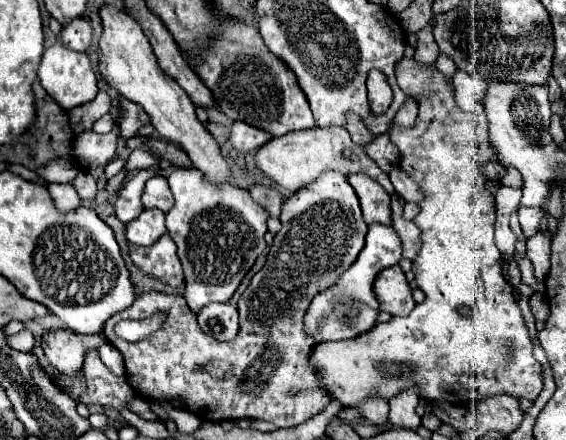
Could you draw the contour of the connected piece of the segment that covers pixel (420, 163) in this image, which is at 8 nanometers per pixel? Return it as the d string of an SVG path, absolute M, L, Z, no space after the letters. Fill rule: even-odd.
M401 60L395 74L397 84L419 104L415 128L401 128L397 124L391 124L389 134L401 152L399 166L413 180L417 180L417 184L425 192L425 200L419 204L421 212L413 220L421 228L423 240L419 256L413 260L413 272L417 286L425 292L425 300L417 304L409 316L395 316L385 324L375 324L373 330L367 330L367 334L359 334L359 338L349 338L347 342L339 340L317 344L311 354L311 364L315 366L319 376L323 376L323 384L345 408L359 406L359 402L367 400L367 394L379 394L379 398L391 400L395 394L405 392L413 386L425 400L443 400L451 404L459 404L461 400L475 404L497 394L509 394L515 398L537 398L543 388L541 364L533 358L533 344L521 308L513 296L513 288L501 274L503 260L499 248L493 242L495 200L493 194L485 188L487 178L475 168L475 164L495 160L495 154L487 142L487 118L477 118L475 114L463 112L455 104L449 80L439 70L425 70L415 60ZM459 306L469 306L473 314L463 316L459 312ZM383 360L413 362L419 366L419 370L405 378L387 378L383 372L379 374L379 370L375 370L377 362Z

